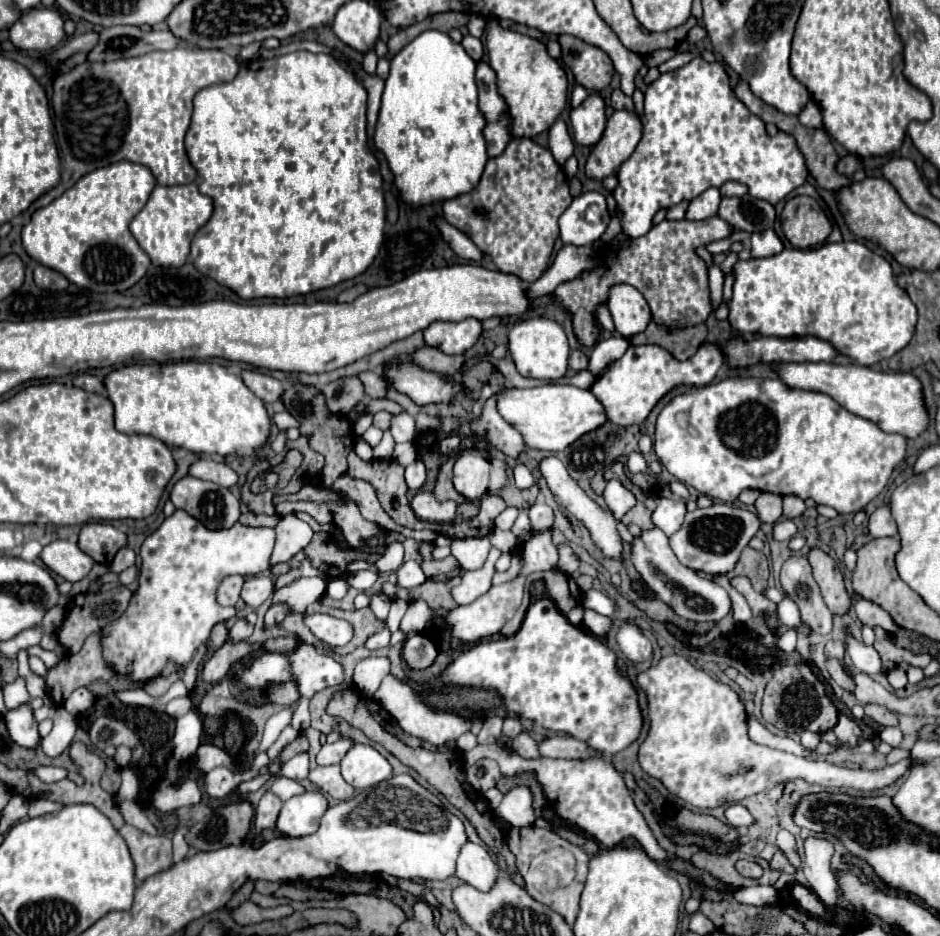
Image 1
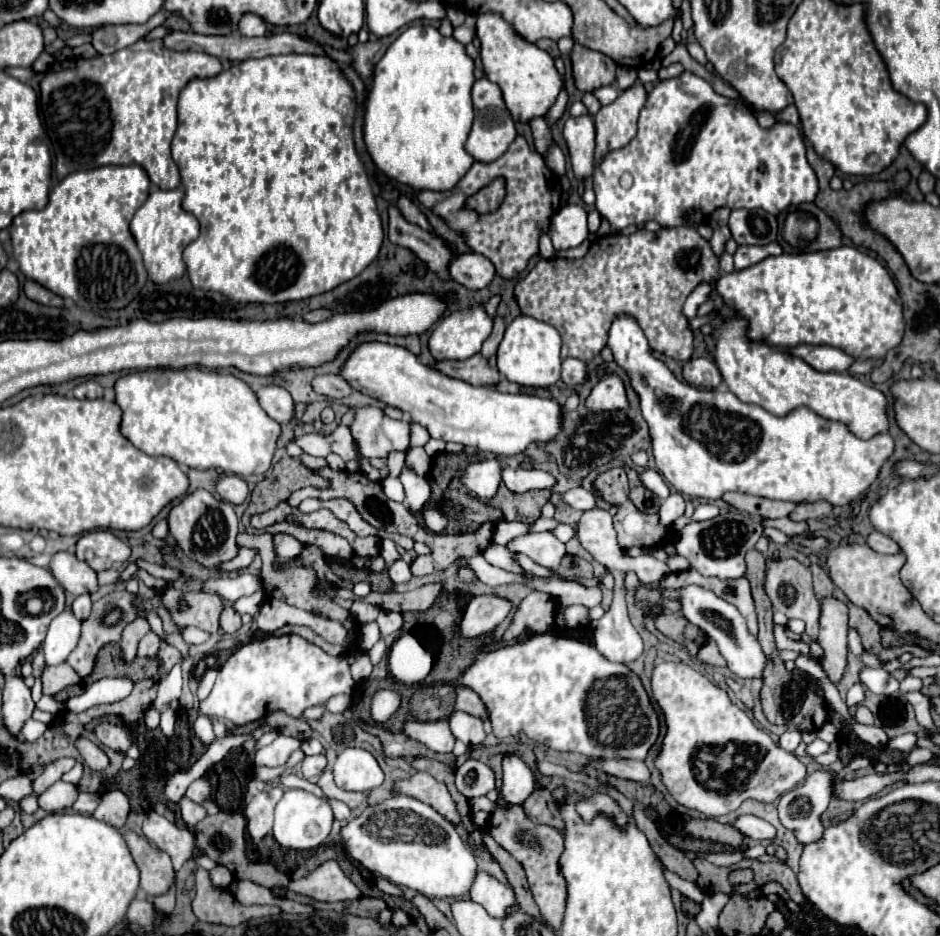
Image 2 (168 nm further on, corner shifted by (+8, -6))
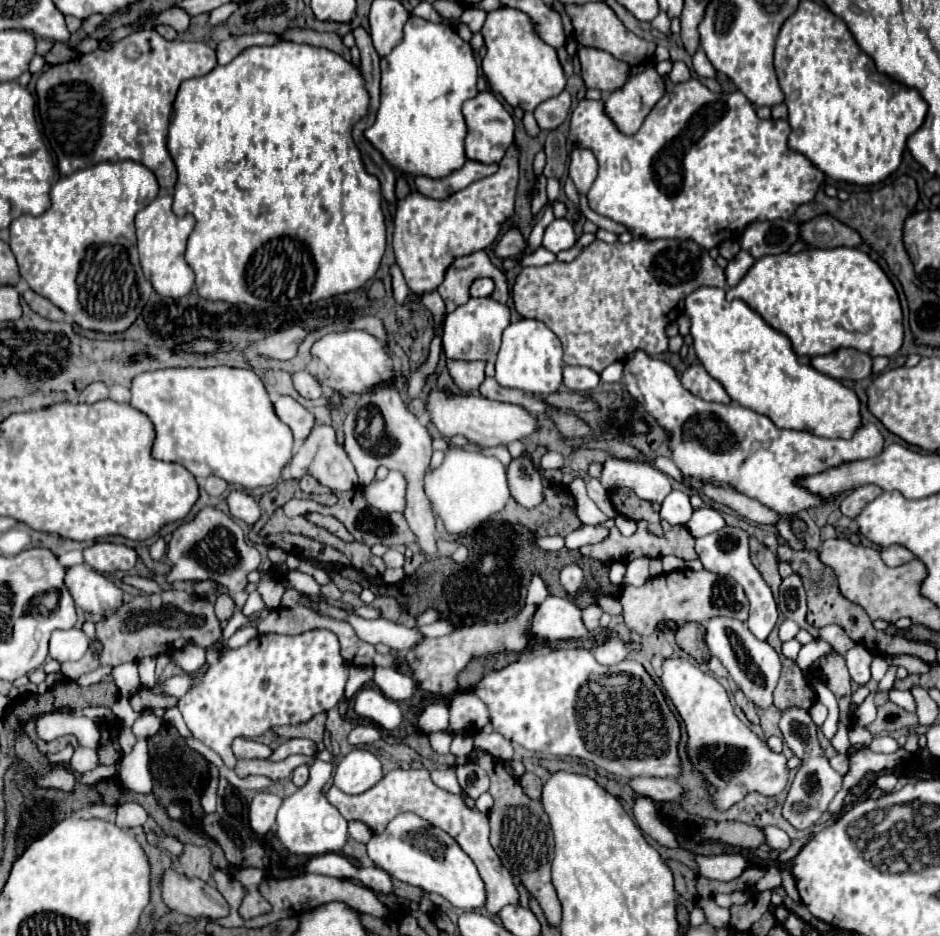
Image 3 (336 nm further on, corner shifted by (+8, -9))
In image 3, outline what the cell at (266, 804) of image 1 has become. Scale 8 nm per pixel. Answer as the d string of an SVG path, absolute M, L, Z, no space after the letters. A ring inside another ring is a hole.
M258 792L250 804L250 826L256 834L264 836L272 830L276 812L282 804L282 798L272 792Z

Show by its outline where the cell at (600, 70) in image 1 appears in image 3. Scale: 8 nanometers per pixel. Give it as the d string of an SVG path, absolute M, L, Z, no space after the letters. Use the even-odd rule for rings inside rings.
M578 48L582 66L582 80L586 88L598 88L602 92L614 92L628 80L628 64L622 64L608 52L596 48Z

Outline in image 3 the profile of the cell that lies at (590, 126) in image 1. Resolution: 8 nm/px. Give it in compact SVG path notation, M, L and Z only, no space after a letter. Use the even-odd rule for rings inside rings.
M574 146L572 154L570 154L568 172L570 172L570 178L574 180L578 192L580 194L588 192L592 182L596 180L596 174L598 174L598 162L596 162L596 156L592 154L592 150Z

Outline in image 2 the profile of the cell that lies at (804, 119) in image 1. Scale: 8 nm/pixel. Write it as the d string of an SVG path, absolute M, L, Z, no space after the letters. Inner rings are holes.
M788 105L786 109L778 111L778 113L776 113L776 119L778 119L778 121L786 121L786 123L792 123L792 125L800 127L800 117L798 117L798 111L796 111L796 107L794 107L794 105Z

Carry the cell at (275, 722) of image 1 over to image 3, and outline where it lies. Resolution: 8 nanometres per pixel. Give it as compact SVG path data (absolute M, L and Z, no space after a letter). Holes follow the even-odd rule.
M352 666L350 668L350 678L346 684L346 700L350 700L366 682L370 682L374 676L374 670L368 666Z

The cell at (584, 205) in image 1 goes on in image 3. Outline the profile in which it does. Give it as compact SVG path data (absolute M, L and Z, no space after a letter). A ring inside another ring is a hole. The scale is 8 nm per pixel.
M556 218L544 232L542 246L554 254L572 248L574 244L576 244L576 232L566 218Z

